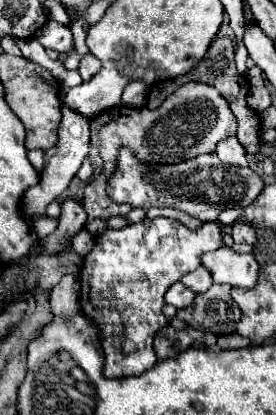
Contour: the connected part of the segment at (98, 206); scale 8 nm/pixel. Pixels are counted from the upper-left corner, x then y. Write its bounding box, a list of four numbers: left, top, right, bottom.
[82,82,236,224]

